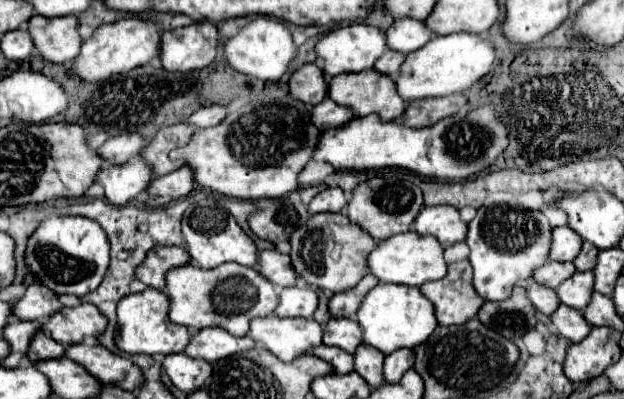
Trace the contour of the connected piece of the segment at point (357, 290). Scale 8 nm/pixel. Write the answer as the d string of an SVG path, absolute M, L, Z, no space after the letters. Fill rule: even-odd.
M367 274L355 288L349 288L347 292L337 292L333 294L333 298L329 300L329 314L331 316L343 316L343 318L355 318L355 312L365 296L365 292L369 292L379 280L371 274Z

